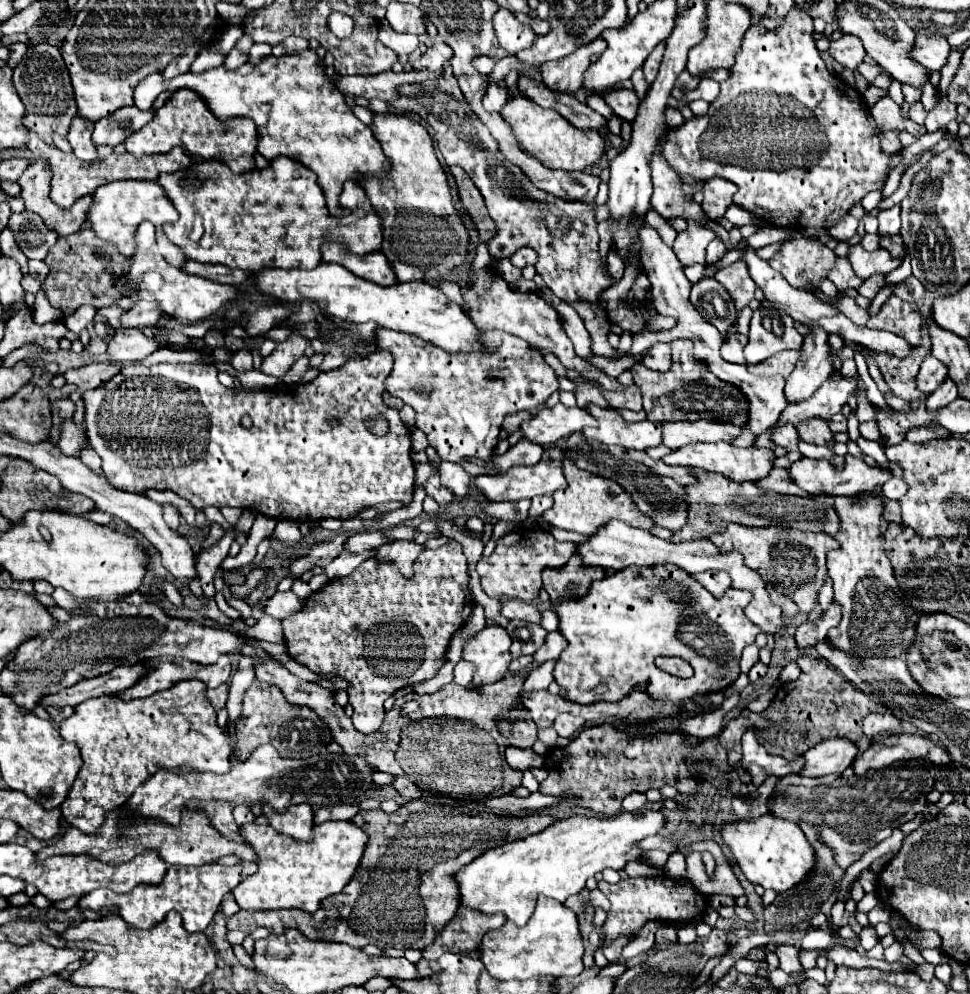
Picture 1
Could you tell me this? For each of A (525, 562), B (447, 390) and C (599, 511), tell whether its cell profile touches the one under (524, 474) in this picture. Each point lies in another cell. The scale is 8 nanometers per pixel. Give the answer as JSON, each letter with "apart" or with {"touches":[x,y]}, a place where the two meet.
{"A":"apart","B":{"touches":[484,473]},"C":{"touches":[564,476]}}

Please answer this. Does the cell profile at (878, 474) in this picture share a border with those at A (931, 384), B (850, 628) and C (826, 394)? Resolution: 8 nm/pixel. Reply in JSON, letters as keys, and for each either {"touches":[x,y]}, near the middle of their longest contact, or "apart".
{"A":"apart","B":{"touches":[857,494]},"C":"apart"}

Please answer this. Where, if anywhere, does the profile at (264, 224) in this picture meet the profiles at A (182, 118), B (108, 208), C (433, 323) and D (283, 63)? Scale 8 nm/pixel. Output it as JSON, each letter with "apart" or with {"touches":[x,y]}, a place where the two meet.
{"A":{"touches":[225,165]},"B":{"touches":[173,205]},"C":{"touches":[288,268]},"D":{"touches":[320,185]}}

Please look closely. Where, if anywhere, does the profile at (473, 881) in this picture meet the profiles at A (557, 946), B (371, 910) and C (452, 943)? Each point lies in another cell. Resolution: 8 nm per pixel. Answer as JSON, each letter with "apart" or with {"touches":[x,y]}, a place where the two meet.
{"A":{"touches":[534,910]},"B":{"touches":[493,848]},"C":{"touches":[484,912]}}

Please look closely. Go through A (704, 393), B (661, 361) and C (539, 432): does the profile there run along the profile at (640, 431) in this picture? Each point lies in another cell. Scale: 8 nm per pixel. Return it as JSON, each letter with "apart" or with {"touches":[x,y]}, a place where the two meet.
{"A":{"touches":[653,421]},"B":"apart","C":{"touches":[592,415]}}

